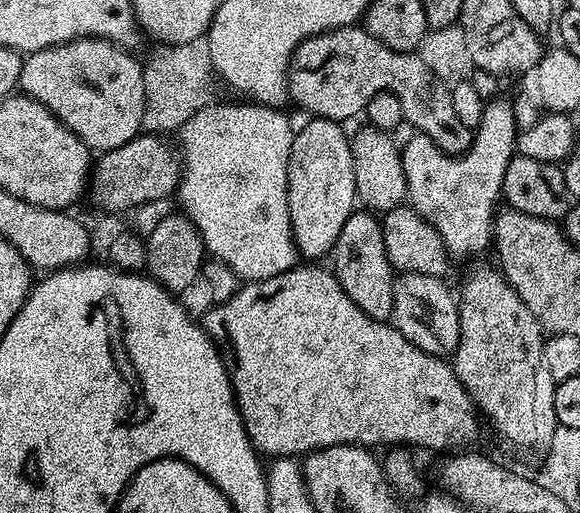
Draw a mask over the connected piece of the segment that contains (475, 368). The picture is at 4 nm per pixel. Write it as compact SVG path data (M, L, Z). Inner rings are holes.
M495 265L492 266L476 266L468 274L468 279L464 282L464 287L458 290L458 303L460 310L461 336L454 353L450 358L450 365L456 371L458 380L466 388L466 392L472 397L472 403L475 404L477 411L482 415L483 421L492 425L492 430L505 442L508 446L517 446L520 450L540 450L547 451L551 440L554 438L554 432L558 425L554 412L554 392L557 386L555 380L550 376L550 368L546 368L546 360L544 359L544 344L546 341L546 331L540 325L540 321L534 316L534 312L530 312L530 308L526 308L526 304L522 304L522 300L518 296L518 292L514 292L514 288L504 279L504 275L500 273Z

